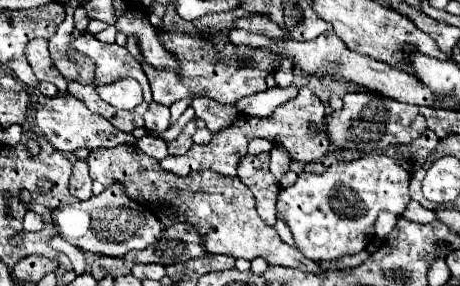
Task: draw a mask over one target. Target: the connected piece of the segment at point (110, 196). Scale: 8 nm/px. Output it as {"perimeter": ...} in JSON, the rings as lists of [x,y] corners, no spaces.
{"perimeter":[[[121,185],[105,189],[99,197],[91,197],[87,201],[77,201],[73,205],[55,209],[53,223],[59,235],[71,245],[95,255],[109,255],[109,257],[121,257],[133,249],[145,249],[163,231],[159,219],[151,211],[147,211],[141,203],[129,199],[123,193]]]}

